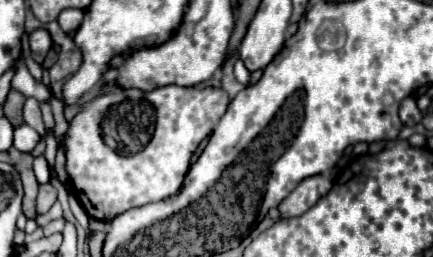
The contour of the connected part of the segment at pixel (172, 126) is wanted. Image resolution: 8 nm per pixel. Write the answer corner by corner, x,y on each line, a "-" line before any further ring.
162,86
150,92
118,88
82,104
62,140
66,172
90,218
112,222
130,208
174,196
198,144
212,132
230,104
222,88

